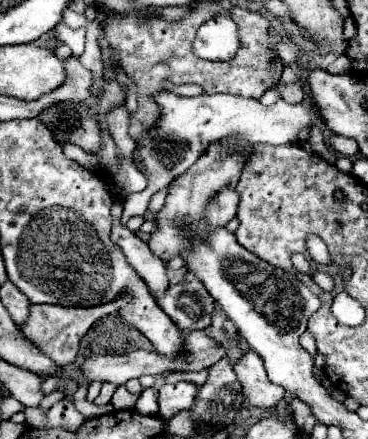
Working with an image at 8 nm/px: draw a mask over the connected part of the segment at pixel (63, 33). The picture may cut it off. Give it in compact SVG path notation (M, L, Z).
M60 22L60 24L54 28L54 34L56 34L66 46L72 48L74 56L82 56L82 52L84 52L84 34L86 34L84 28L80 28L80 30L70 30L64 22Z

